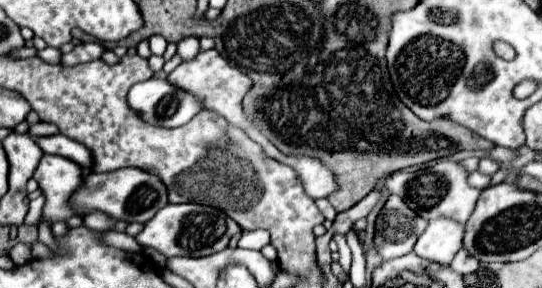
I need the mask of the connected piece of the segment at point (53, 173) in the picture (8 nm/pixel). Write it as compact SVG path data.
M43 155L33 177L45 195L41 221L53 225L71 219L75 211L69 205L69 199L81 187L81 167L59 155Z

